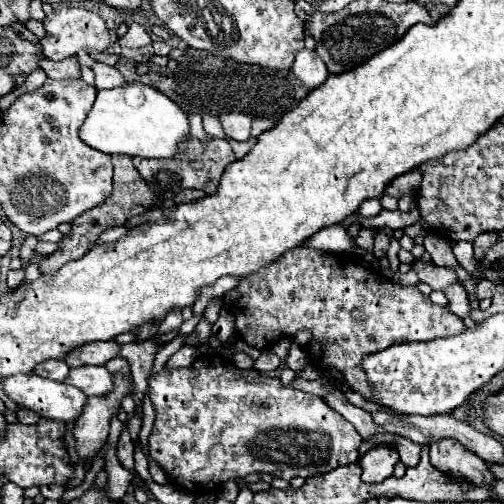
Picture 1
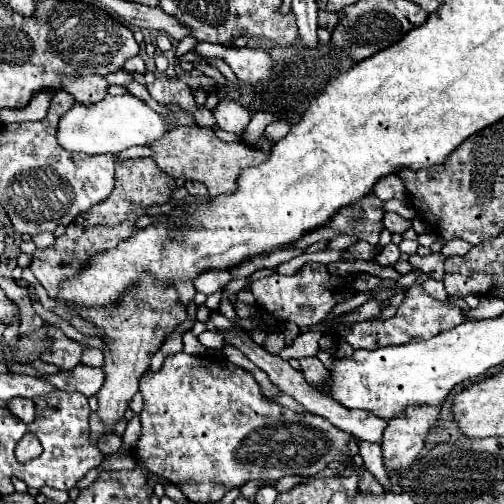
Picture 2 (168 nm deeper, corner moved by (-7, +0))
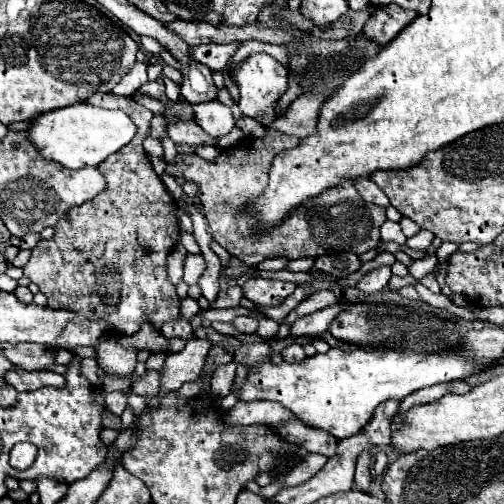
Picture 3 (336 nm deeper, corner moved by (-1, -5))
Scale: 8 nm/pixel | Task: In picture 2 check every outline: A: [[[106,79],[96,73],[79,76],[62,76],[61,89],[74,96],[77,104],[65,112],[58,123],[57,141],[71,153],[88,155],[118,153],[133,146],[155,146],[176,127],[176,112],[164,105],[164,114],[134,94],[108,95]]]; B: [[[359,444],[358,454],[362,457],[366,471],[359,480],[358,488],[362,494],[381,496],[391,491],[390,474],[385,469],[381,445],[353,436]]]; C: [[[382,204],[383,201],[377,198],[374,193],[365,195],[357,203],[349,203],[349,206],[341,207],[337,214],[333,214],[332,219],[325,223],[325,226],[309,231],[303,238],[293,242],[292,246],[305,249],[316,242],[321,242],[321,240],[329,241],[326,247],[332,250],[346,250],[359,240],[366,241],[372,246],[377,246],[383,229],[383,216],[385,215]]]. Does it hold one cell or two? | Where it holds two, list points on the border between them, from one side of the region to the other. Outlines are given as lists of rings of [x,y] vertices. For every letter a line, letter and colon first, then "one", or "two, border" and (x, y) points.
A: two, border (107, 95), (95, 103), (77, 103)
B: two, border (366, 471), (383, 487), (385, 492)
C: two, border (359, 239), (353, 233), (347, 234), (344, 232), (339, 233), (329, 241)

